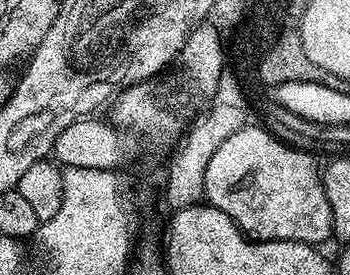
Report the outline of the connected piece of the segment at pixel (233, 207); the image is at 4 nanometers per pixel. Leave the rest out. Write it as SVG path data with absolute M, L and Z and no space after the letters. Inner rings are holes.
M251 127L239 129L234 135L230 135L230 139L226 139L226 143L222 143L222 147L218 147L218 151L214 151L214 159L210 159L210 167L206 167L206 179L204 180L204 195L207 204L213 205L215 209L226 215L230 215L233 223L249 238L258 241L297 241L298 243L319 246L320 241L329 240L332 237L332 212L330 211L330 203L326 199L321 166L319 164L316 166L315 159L308 154L311 152L291 146L281 141L275 132L265 129L251 129Z

